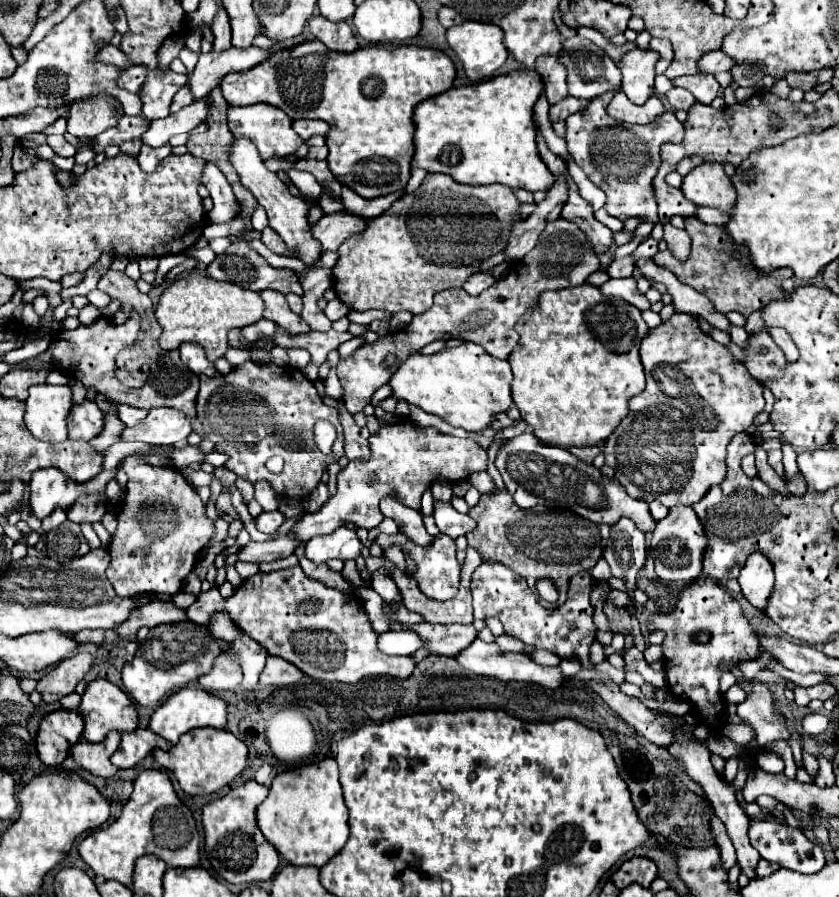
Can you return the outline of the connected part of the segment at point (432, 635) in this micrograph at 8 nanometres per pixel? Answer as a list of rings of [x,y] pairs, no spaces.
[[[421,623],[409,629],[421,635],[425,639],[425,647],[429,647],[435,655],[447,655],[447,657],[457,657],[463,649],[467,649],[477,639],[477,629],[473,625]]]

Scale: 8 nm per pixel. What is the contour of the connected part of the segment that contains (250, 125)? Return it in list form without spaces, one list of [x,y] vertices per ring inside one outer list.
[[[269,103],[229,107],[229,129],[235,137],[247,137],[257,147],[261,159],[269,159],[275,155],[277,157],[293,155],[297,147],[303,143],[301,137],[293,131],[293,119]]]

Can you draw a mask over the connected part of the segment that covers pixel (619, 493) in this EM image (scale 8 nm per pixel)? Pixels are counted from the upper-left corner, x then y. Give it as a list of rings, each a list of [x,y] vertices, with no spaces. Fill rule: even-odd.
[[[523,433],[507,441],[507,445],[497,455],[495,465],[503,475],[505,489],[513,501],[521,505],[521,509],[533,509],[537,505],[569,509],[599,525],[615,525],[621,517],[629,517],[643,533],[653,533],[655,529],[649,503],[631,499],[617,479],[611,481],[609,477],[601,475],[597,467],[579,461],[567,449],[543,445],[533,433]]]

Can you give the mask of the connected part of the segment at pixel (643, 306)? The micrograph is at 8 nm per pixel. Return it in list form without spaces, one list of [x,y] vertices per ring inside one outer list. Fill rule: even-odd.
[[[633,277],[609,279],[605,285],[601,285],[601,291],[607,297],[621,297],[621,299],[629,301],[631,305],[637,305],[637,309],[641,309],[641,311],[651,309],[651,301],[637,289],[637,283]]]

